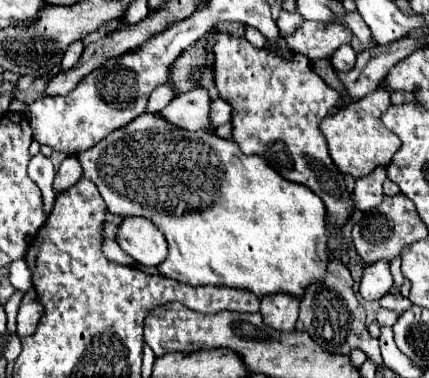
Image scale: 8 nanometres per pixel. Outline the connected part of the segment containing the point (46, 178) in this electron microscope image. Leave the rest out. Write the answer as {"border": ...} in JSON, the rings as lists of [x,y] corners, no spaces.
{"border":[[[38,152],[36,156],[32,156],[30,164],[28,164],[28,176],[38,184],[38,188],[42,190],[42,198],[44,198],[44,214],[50,214],[56,194],[52,190],[52,180],[54,180],[54,166],[52,160],[46,158],[42,152]]]}

